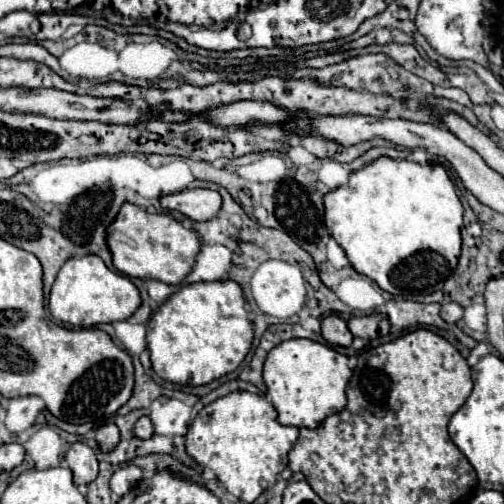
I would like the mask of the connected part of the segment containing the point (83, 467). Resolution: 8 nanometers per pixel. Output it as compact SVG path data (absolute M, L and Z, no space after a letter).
M74 442L66 454L66 462L74 474L76 484L90 484L98 476L98 460L90 446Z

